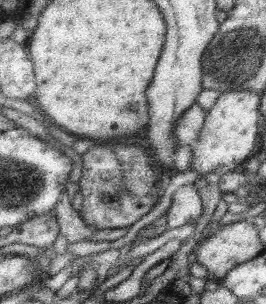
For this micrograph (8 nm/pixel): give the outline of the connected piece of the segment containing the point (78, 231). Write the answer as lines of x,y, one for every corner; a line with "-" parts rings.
63,190
61,200
55,204
53,211
56,216
58,234
63,235
67,243
89,241
89,237
96,231
95,228
89,228
89,226
83,224
78,213
71,208
70,200
65,190

